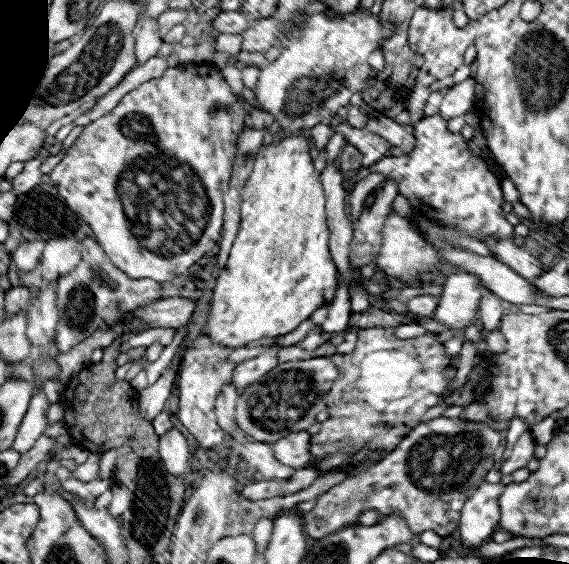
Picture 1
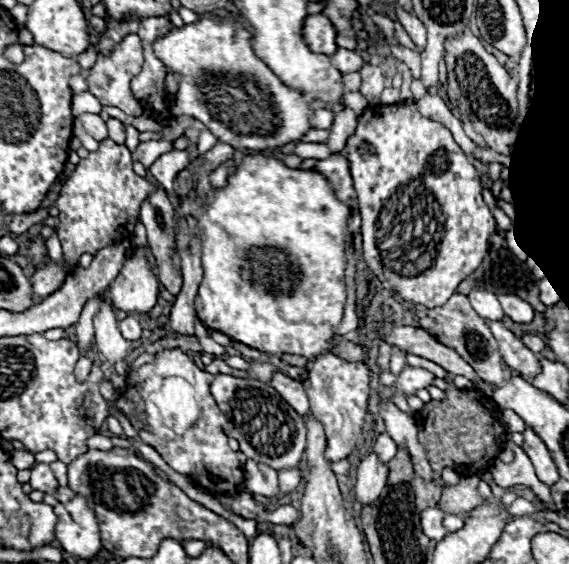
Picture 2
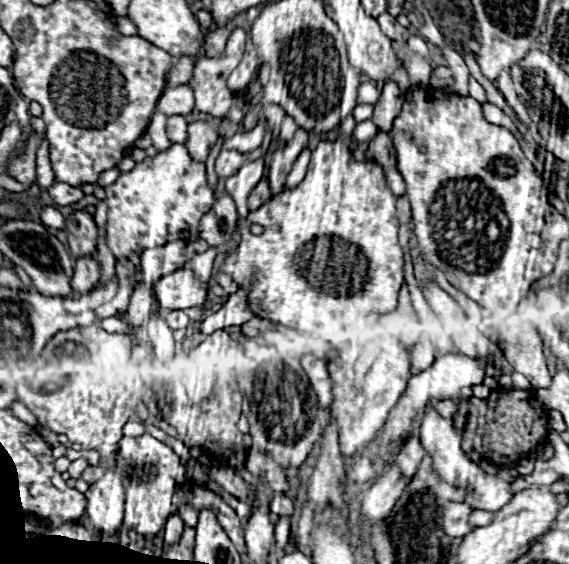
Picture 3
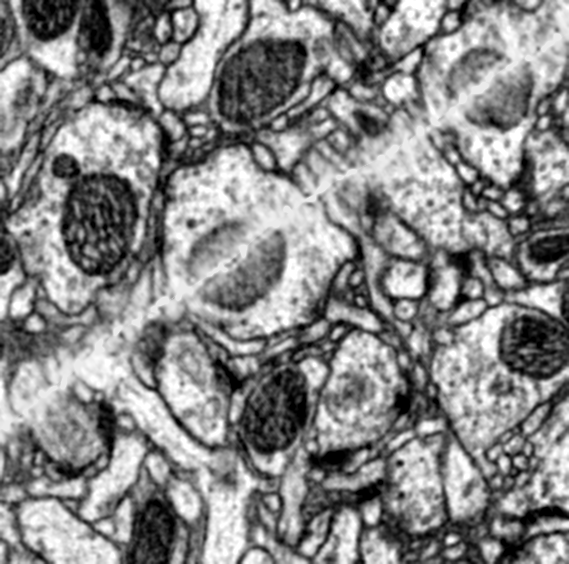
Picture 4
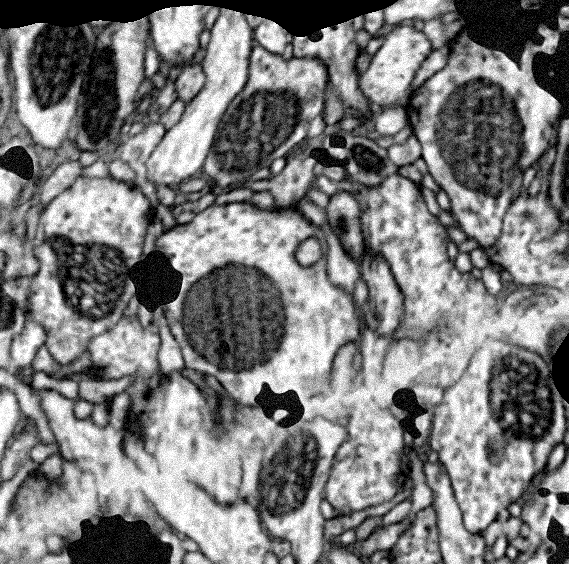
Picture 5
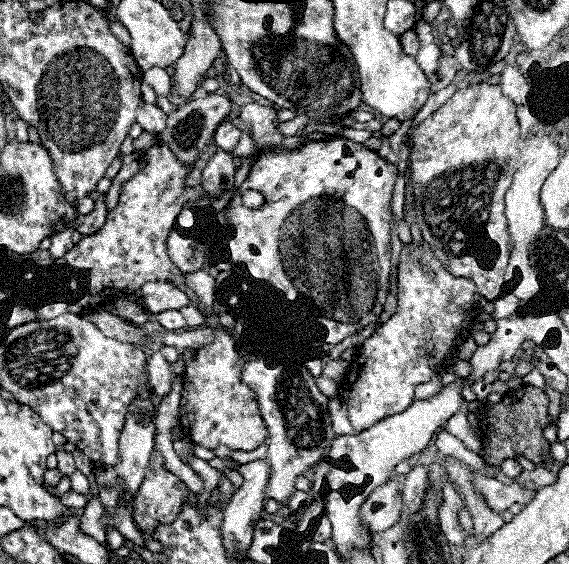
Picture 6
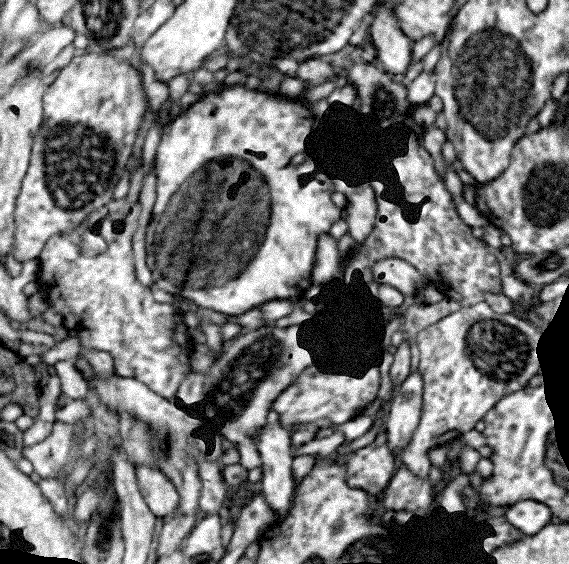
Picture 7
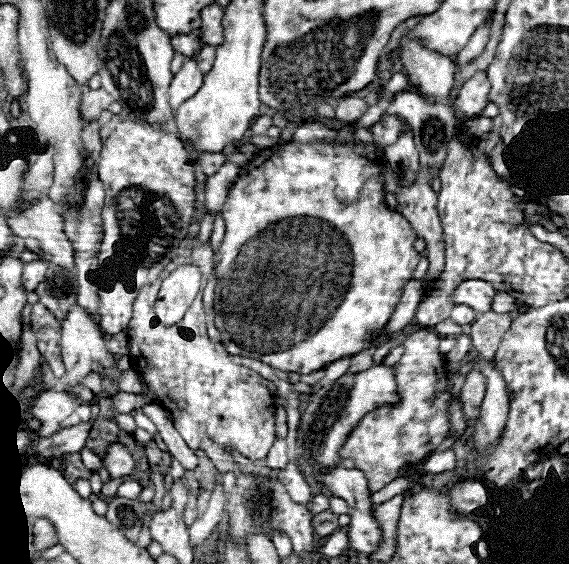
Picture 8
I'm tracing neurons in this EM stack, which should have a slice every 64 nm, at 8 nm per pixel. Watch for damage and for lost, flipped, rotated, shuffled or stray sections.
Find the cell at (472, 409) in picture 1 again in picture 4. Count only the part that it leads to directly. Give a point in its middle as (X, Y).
(424, 427)

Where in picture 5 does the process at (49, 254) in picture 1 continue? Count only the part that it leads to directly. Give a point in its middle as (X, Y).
(25, 347)

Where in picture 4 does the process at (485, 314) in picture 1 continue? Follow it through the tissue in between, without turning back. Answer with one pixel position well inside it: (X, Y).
(445, 292)

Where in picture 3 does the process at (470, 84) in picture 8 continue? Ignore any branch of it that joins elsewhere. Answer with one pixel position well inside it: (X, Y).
(176, 133)

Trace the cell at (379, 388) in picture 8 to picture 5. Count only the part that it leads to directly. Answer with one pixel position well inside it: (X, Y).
(294, 474)

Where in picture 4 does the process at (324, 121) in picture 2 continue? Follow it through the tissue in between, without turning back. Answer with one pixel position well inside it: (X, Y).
(191, 119)

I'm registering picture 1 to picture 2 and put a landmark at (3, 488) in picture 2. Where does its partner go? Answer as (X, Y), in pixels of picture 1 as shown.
(558, 469)

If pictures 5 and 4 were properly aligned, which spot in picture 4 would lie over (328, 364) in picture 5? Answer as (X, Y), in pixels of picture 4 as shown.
(330, 282)

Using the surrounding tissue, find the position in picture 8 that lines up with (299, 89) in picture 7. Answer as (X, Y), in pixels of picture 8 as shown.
(348, 137)

